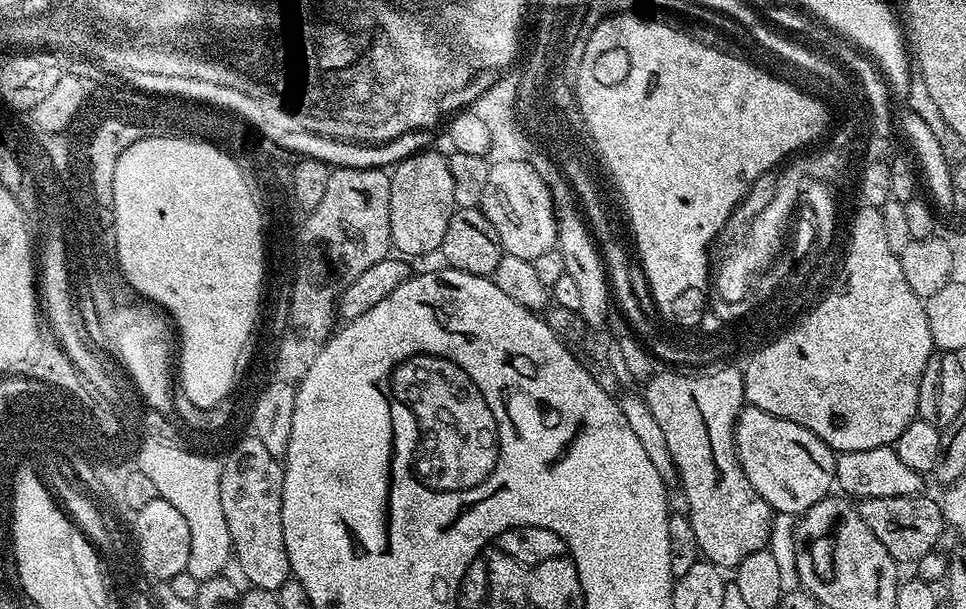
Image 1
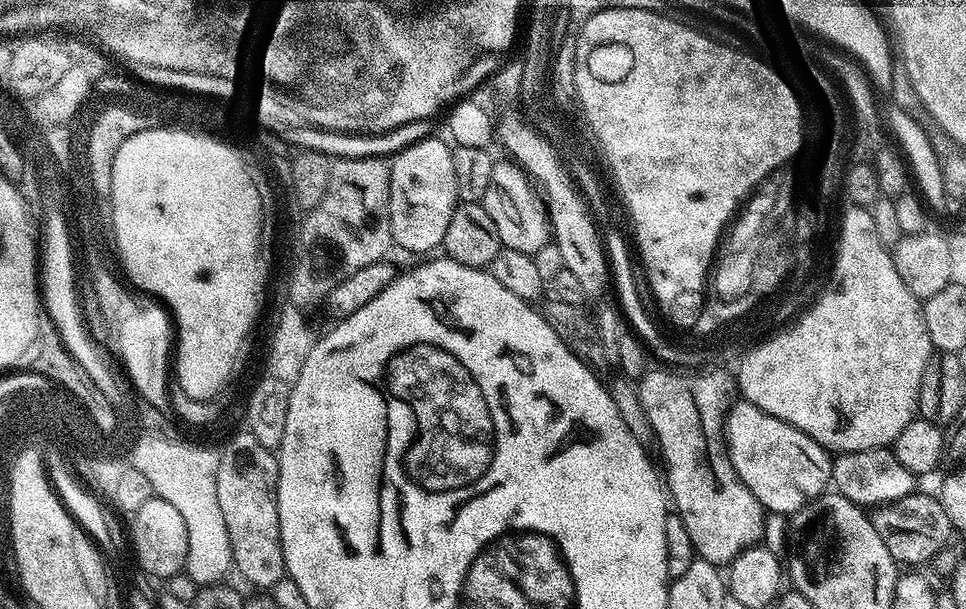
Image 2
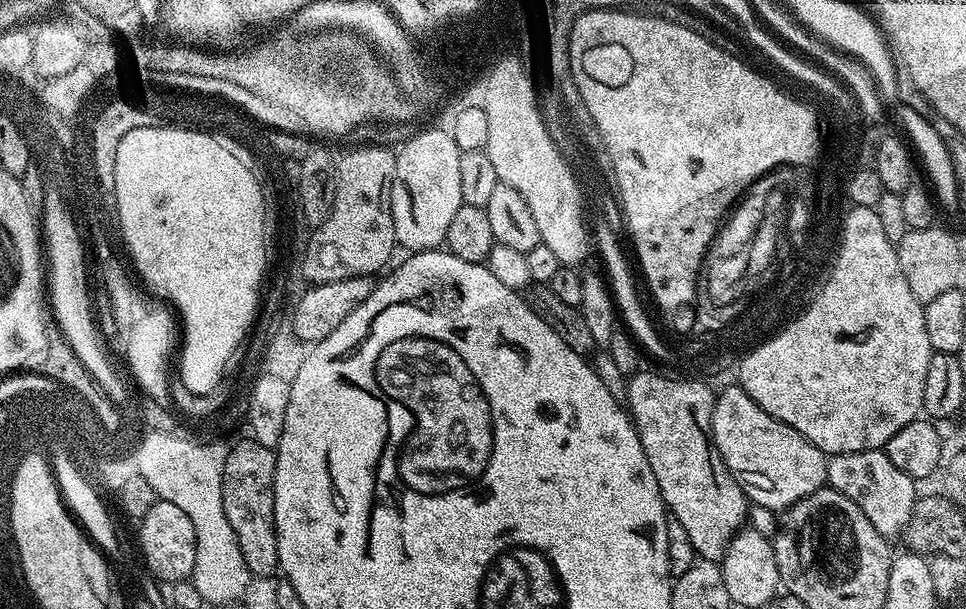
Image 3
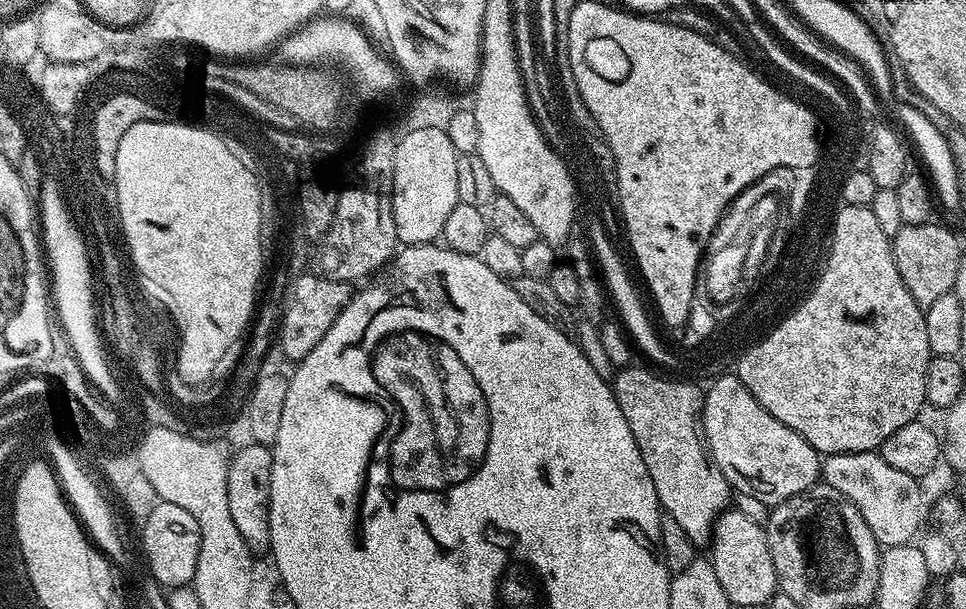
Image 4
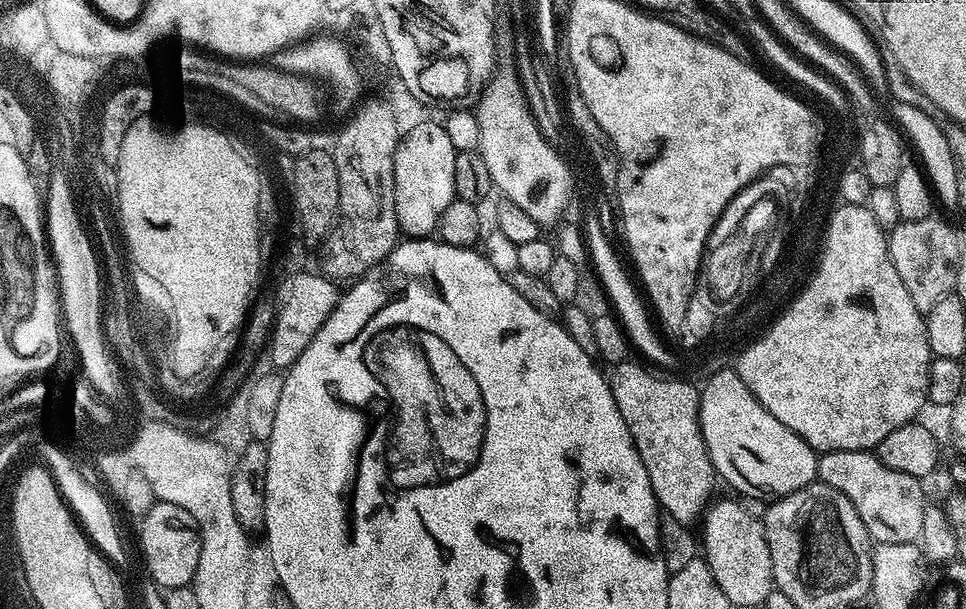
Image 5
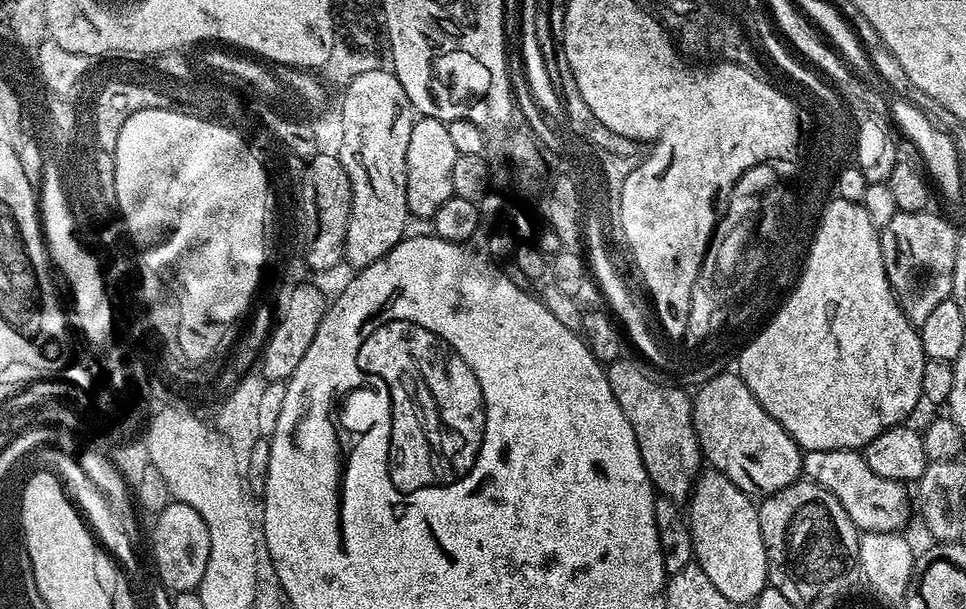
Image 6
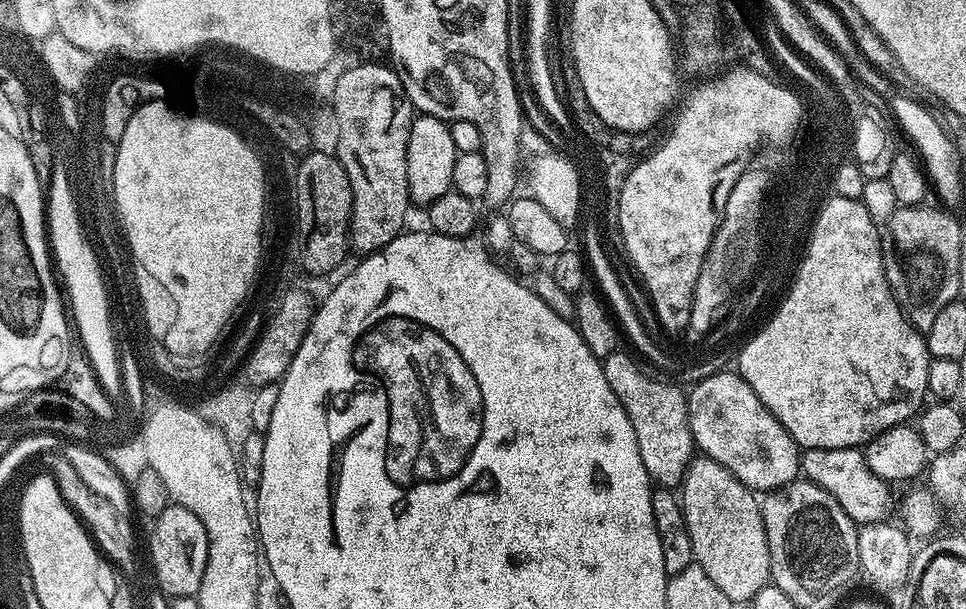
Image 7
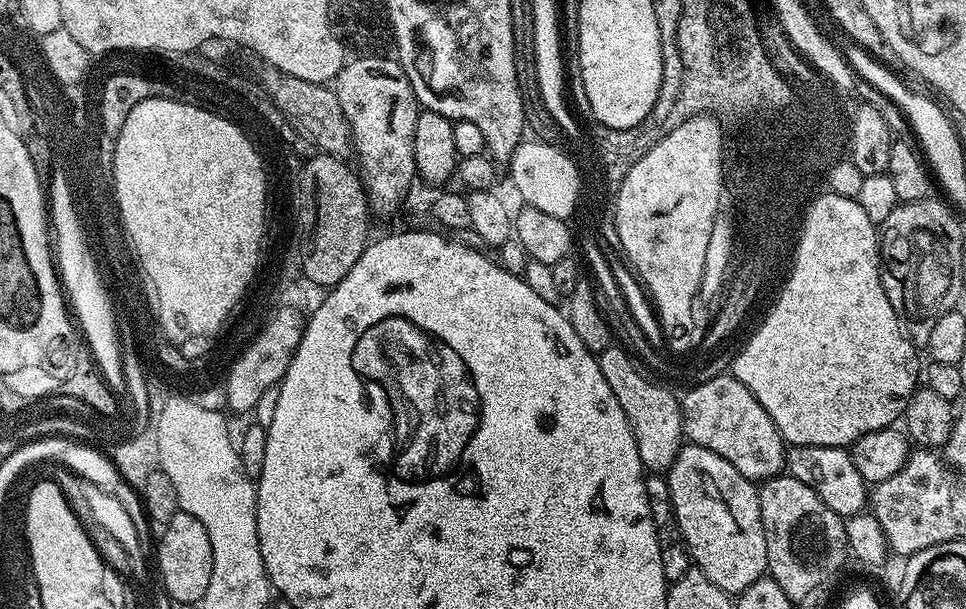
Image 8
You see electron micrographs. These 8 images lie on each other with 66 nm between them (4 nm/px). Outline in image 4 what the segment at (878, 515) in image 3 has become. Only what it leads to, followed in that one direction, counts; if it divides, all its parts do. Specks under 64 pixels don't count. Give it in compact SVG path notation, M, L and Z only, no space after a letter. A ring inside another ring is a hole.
M847 452L824 456L822 480L838 494L842 494L866 518L866 526L874 534L876 543L889 548L911 545L916 531L924 520L924 496L920 493L921 481L910 474L902 474L890 466L886 458L875 452Z

